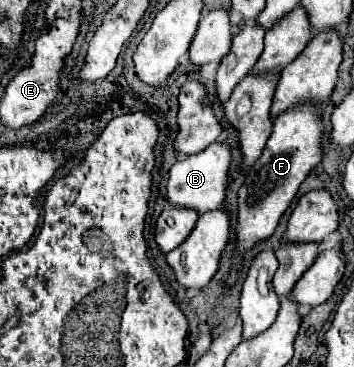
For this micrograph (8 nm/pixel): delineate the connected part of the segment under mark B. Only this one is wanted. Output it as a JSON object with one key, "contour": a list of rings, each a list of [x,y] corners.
{"contour":[[[212,143],[208,149],[176,161],[168,173],[170,177],[166,183],[166,201],[172,207],[194,209],[198,213],[220,209],[226,197],[228,167],[230,167],[230,149],[226,143]]]}

